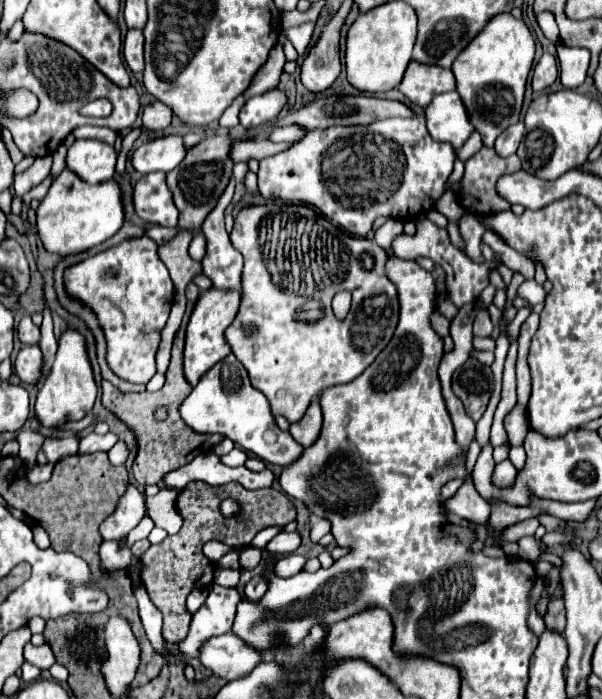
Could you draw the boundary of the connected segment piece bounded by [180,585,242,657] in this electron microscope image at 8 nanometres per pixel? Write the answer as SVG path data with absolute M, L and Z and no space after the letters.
M212 585L206 603L192 615L190 631L184 641L180 641L180 651L196 657L198 647L212 635L224 635L232 629L236 605L242 601L236 589L226 589Z

